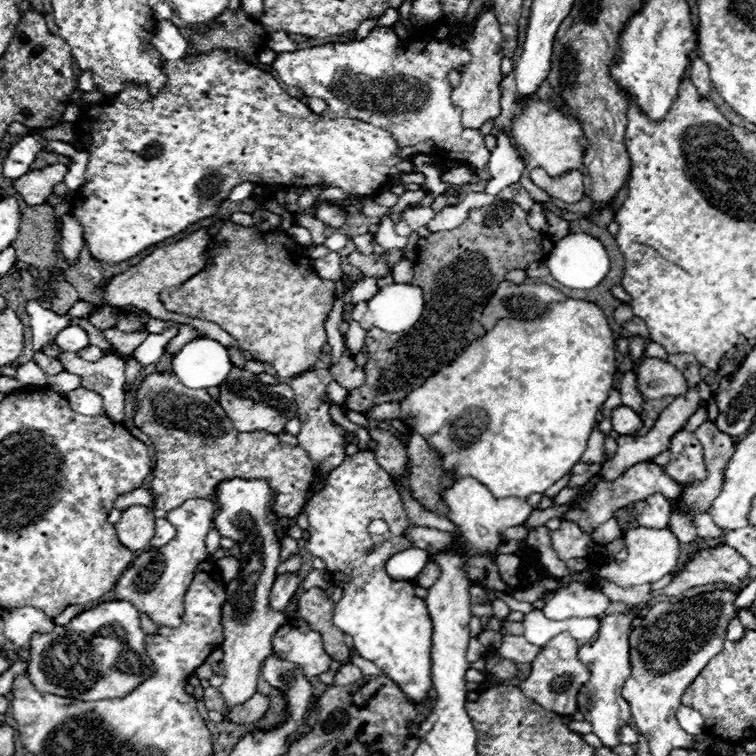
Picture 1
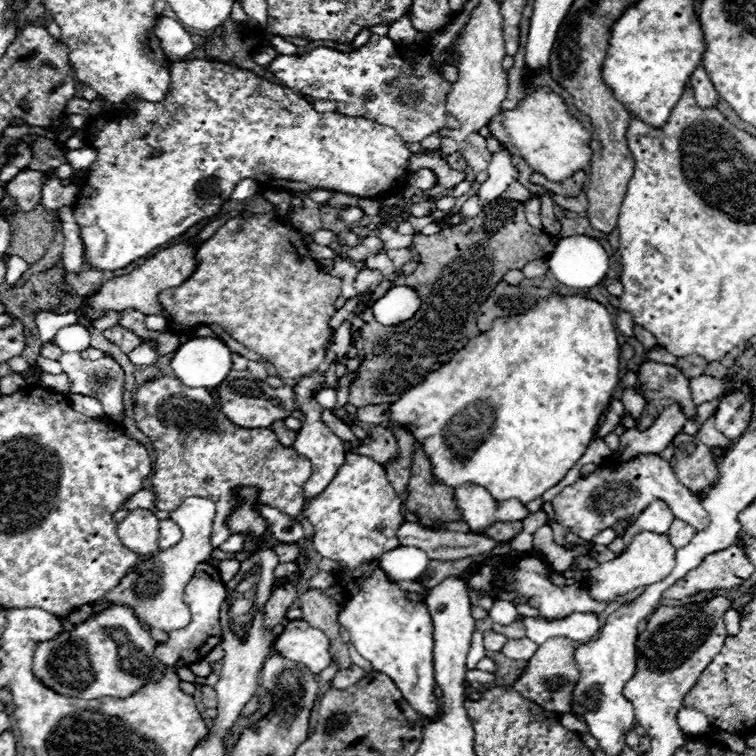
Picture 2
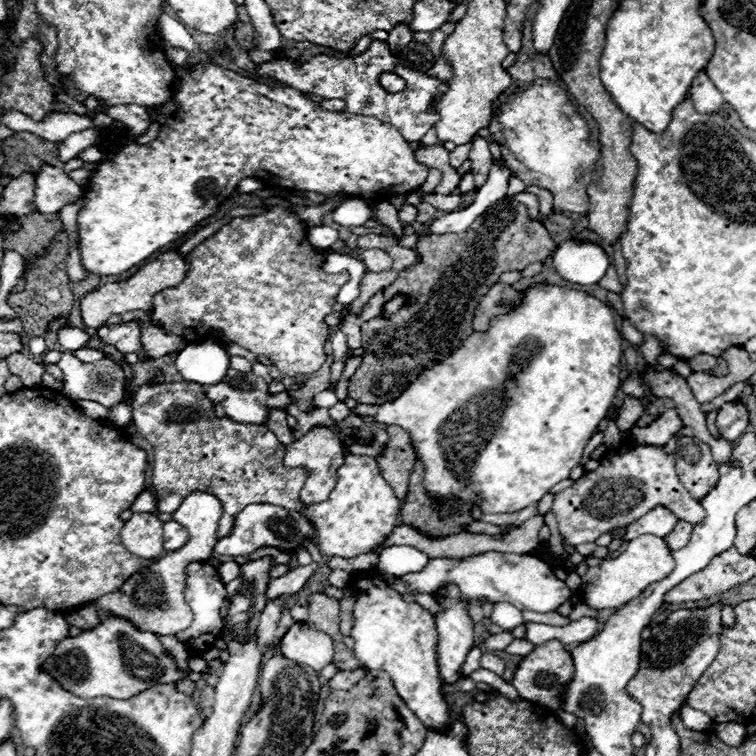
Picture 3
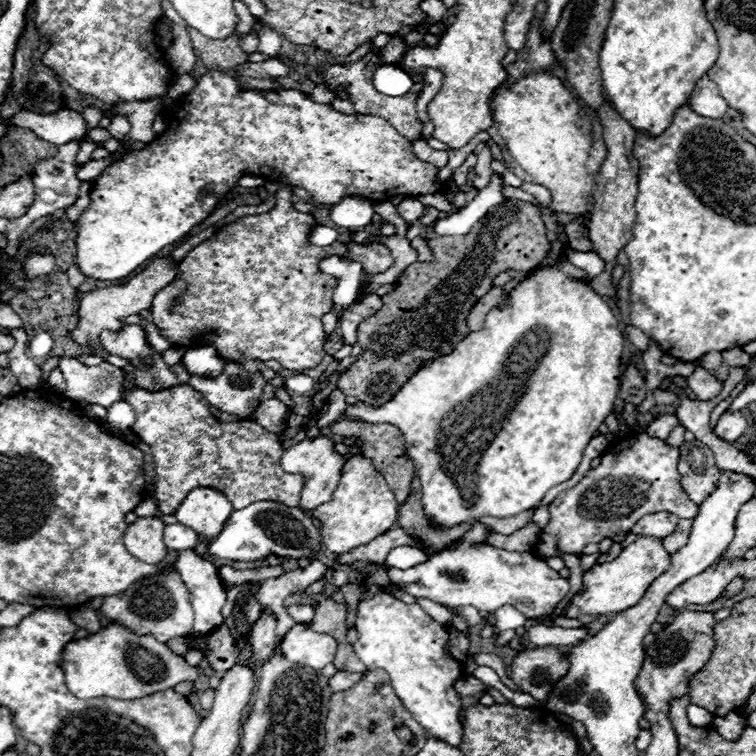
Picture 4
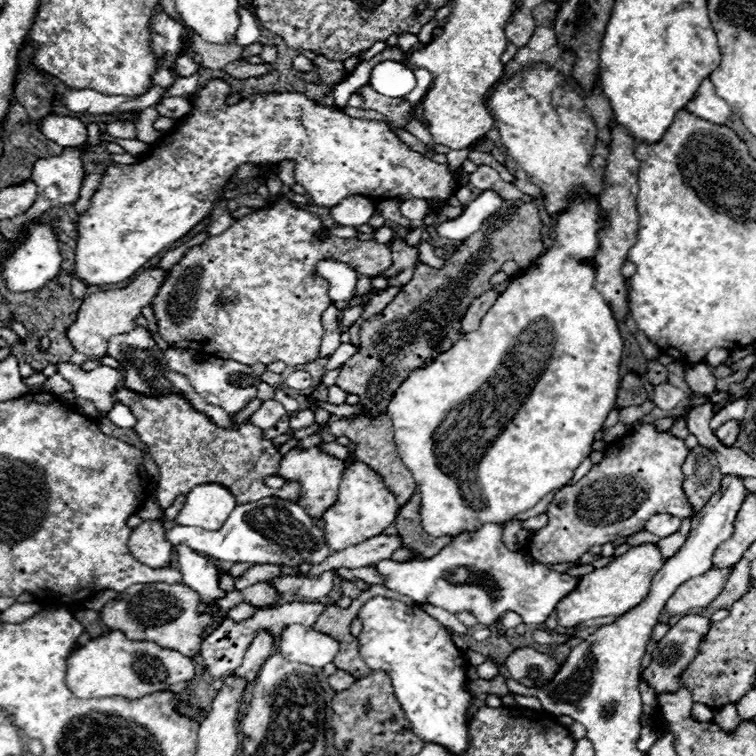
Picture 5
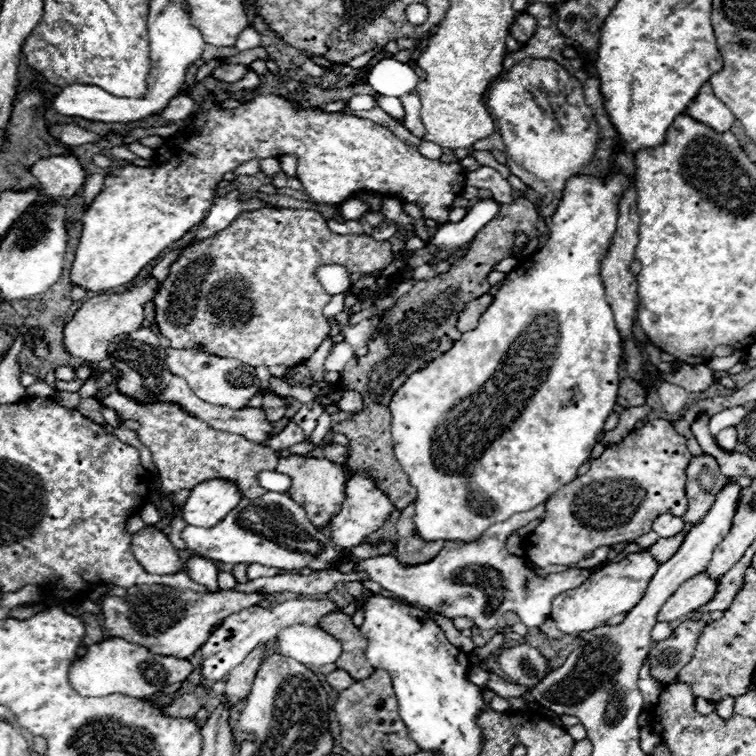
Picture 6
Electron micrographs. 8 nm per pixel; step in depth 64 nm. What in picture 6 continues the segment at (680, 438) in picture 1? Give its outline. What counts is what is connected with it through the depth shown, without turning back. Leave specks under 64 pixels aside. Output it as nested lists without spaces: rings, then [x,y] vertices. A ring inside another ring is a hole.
[[[706,454],[696,456],[688,464],[688,482],[686,482],[686,498],[688,510],[682,520],[690,526],[702,522],[706,512],[716,502],[716,494],[724,488],[726,478],[720,474],[718,462]]]

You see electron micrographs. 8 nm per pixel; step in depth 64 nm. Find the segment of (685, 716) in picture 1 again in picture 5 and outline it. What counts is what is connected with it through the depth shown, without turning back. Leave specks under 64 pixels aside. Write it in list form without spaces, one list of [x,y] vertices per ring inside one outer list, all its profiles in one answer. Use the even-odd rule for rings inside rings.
[[[696,702],[696,704],[692,706],[692,716],[694,716],[696,720],[712,720],[712,718],[714,718],[714,712],[712,712],[712,708],[708,708],[706,704]]]

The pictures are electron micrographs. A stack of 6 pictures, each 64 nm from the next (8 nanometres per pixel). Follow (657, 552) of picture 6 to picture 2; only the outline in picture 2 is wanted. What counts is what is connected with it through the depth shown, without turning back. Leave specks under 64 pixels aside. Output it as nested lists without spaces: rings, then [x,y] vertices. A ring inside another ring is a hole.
[[[676,520],[676,522],[672,522],[672,530],[668,532],[668,538],[670,538],[672,546],[678,550],[678,548],[684,548],[692,540],[692,534],[694,534],[692,526]]]

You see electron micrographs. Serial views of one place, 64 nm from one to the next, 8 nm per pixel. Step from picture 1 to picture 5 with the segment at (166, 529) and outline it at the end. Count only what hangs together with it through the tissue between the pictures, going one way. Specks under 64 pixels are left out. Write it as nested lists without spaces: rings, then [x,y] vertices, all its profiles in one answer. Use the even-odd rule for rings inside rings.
[[[276,496],[270,498],[262,498],[256,502],[248,502],[248,504],[238,504],[232,514],[228,516],[228,520],[222,524],[220,530],[202,530],[196,526],[174,526],[172,530],[166,532],[166,538],[170,540],[170,544],[186,544],[188,548],[192,548],[194,552],[208,556],[208,558],[216,558],[216,560],[226,560],[226,562],[250,562],[250,564],[272,564],[272,566],[300,566],[300,564],[320,564],[324,562],[332,552],[326,544],[324,532],[314,524],[314,520],[304,512],[304,508],[300,508],[296,502],[290,500],[282,500]]]

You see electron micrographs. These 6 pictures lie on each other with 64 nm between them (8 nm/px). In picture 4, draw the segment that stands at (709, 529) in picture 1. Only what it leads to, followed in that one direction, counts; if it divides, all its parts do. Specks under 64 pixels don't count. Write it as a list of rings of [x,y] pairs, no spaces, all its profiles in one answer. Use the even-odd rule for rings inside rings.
[[[646,428],[638,430],[632,438],[618,440],[610,444],[612,450],[602,456],[602,464],[598,468],[592,468],[574,488],[568,488],[556,496],[556,500],[548,506],[550,510],[550,524],[542,528],[538,542],[534,546],[534,554],[542,560],[556,558],[558,550],[564,554],[582,554],[582,550],[588,544],[600,544],[604,538],[614,538],[618,534],[628,534],[632,526],[646,514],[654,512],[670,512],[678,518],[696,518],[696,512],[700,510],[684,492],[680,486],[680,472],[678,472],[678,462],[680,462],[680,448],[670,446],[666,440],[652,438],[648,436]]]

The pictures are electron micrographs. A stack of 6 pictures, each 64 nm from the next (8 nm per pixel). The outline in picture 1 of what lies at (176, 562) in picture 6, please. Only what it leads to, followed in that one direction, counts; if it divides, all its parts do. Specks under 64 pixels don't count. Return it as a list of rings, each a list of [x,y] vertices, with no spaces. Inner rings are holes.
[[[130,506],[122,510],[122,518],[116,524],[118,540],[134,550],[134,552],[146,552],[152,548],[150,540],[154,538],[156,518],[150,508],[146,506]]]

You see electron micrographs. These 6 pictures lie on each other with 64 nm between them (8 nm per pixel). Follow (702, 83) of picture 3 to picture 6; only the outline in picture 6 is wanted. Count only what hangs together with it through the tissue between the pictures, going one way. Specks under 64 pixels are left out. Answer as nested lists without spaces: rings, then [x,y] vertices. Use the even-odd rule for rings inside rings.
[[[708,82],[700,88],[700,94],[694,98],[694,102],[688,104],[686,114],[696,122],[716,130],[718,134],[728,132],[736,120],[734,114],[728,110],[728,106],[724,106],[724,102],[720,102],[714,96],[712,86]]]

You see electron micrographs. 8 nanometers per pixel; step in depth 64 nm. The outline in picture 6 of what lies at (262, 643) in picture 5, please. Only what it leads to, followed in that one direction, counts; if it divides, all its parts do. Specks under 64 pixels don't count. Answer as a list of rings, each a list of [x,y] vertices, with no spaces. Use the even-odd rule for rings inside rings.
[[[260,644],[252,654],[248,654],[248,658],[240,666],[230,670],[226,680],[226,692],[224,692],[230,706],[236,706],[240,700],[248,696],[254,676],[262,664],[262,658],[264,658],[264,644]]]

